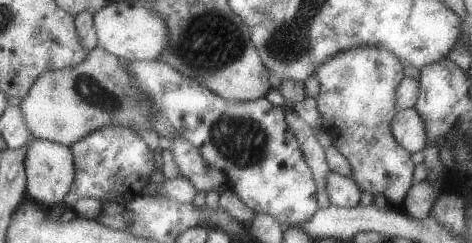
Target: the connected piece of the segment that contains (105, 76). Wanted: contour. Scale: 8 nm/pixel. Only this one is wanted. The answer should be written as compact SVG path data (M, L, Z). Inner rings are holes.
M98 46L78 66L41 74L19 104L29 133L35 139L71 147L91 131L106 125L131 127L137 132L139 127L153 130L150 116L157 110L134 86L124 68L125 63L125 60L106 52L103 46Z

